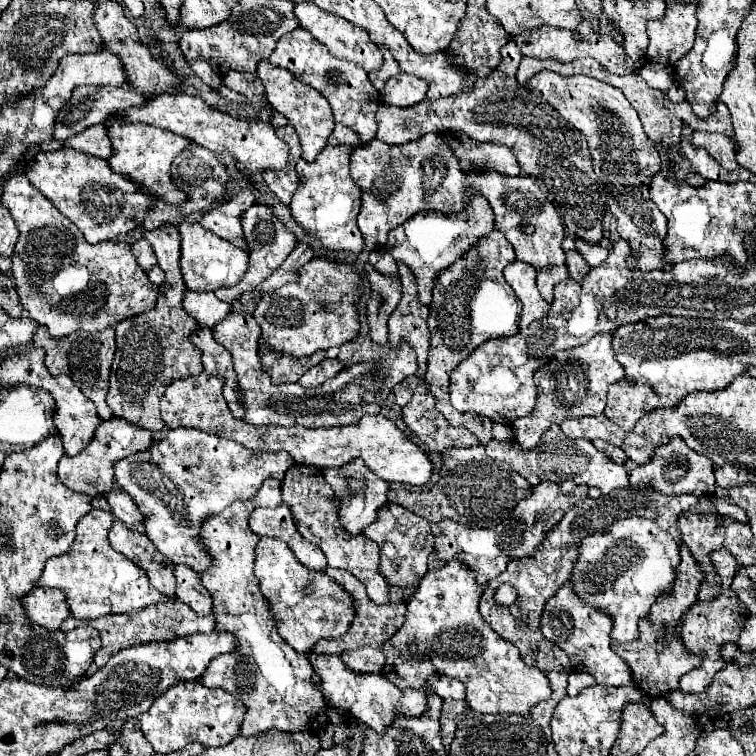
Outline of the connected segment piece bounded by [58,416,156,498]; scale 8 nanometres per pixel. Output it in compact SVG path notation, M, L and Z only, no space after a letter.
M112 416L110 420L102 422L94 434L94 442L78 456L74 458L64 458L60 460L58 464L58 478L62 480L62 484L70 486L72 490L78 490L82 494L88 494L88 496L100 496L100 494L106 494L110 492L110 488L114 486L114 462L130 456L130 454L136 454L136 452L144 452L148 450L152 444L154 444L154 434L148 432L148 430L142 430L130 422L126 422L124 418L118 418L118 416Z

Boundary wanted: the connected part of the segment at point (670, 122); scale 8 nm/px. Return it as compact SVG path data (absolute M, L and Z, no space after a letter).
M524 56L522 62L520 62L520 68L518 68L518 74L516 74L516 80L526 88L526 82L542 72L542 70L552 70L552 72L558 72L562 76L574 76L574 74L584 74L584 76L592 76L596 80L602 80L614 88L618 88L626 100L632 104L632 108L638 112L640 120L642 120L642 126L644 126L644 132L646 136L654 142L654 144L662 144L664 148L678 148L680 142L682 142L682 128L688 126L692 130L700 130L700 132L720 132L720 134L726 134L732 142L734 142L734 150L738 150L738 144L736 144L736 136L734 136L734 128L732 128L732 116L728 112L728 108L720 102L718 104L718 110L710 116L710 118L698 118L692 108L690 108L690 102L684 100L680 104L674 104L668 100L668 96L660 90L654 90L650 88L642 78L640 74L630 74L630 76L618 76L618 74L612 74L608 72L606 68L602 68L600 62L596 62L594 58L580 58L580 60L572 60L572 62L558 62L558 60L552 60L552 58L546 58L546 60L540 60L536 56Z

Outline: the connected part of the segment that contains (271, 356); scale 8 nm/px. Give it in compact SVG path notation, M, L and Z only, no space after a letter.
M268 344L260 346L260 362L264 370L270 374L274 384L286 384L286 382L298 382L304 372L314 368L326 358L324 352L312 354L310 358L294 358L284 352L272 350Z

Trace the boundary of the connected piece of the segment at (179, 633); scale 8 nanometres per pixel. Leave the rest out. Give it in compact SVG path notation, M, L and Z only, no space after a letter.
M174 600L174 602L160 602L158 606L146 606L146 610L138 610L130 614L102 616L88 624L94 626L102 638L102 648L94 656L94 664L102 668L110 660L110 656L114 656L116 652L124 648L132 648L132 646L140 646L148 642L172 642L172 640L198 634L198 632L210 634L214 630L214 616L198 616L186 604L182 604L180 600Z

